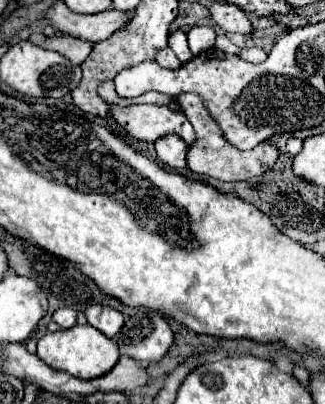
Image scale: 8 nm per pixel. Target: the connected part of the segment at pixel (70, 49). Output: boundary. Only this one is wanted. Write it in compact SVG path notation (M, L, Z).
M55 31L55 35L51 35L51 37L45 37L43 33L35 33L29 37L29 41L43 47L43 49L51 49L51 51L61 53L63 57L67 57L75 65L81 65L93 49L93 43L79 39L79 37L73 37L73 35L65 35L61 31Z

